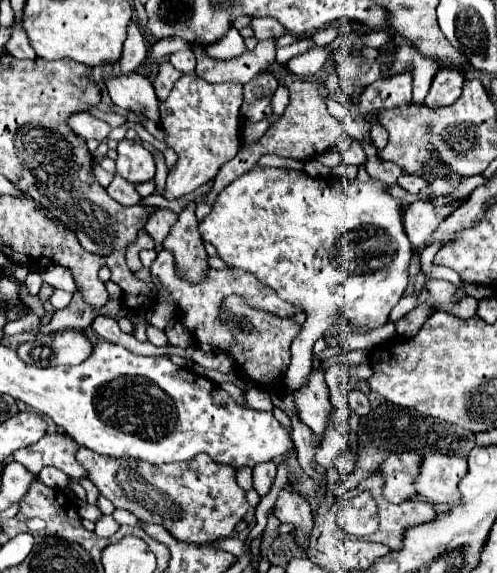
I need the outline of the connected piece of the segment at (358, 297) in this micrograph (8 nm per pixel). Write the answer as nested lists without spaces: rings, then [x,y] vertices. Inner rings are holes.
[[[253,168],[249,172],[245,172],[243,176],[239,176],[237,180],[233,180],[227,188],[223,188],[209,212],[209,216],[199,224],[199,234],[203,240],[211,242],[215,248],[217,248],[217,254],[219,258],[229,264],[229,266],[237,266],[237,268],[245,268],[249,270],[251,274],[257,276],[259,282],[271,286],[279,298],[287,300],[287,302],[293,302],[295,306],[303,306],[305,314],[307,314],[307,320],[305,324],[301,326],[301,332],[297,334],[297,338],[293,340],[291,344],[291,364],[287,368],[287,378],[285,378],[285,386],[289,390],[299,390],[299,386],[305,386],[307,384],[307,378],[311,374],[311,356],[313,356],[313,344],[327,332],[335,326],[335,318],[337,314],[347,314],[349,320],[351,320],[351,326],[367,326],[367,328],[377,328],[381,324],[387,322],[389,318],[389,312],[393,310],[393,306],[401,300],[407,284],[409,284],[409,260],[413,256],[413,246],[403,230],[403,220],[401,220],[401,208],[399,208],[399,202],[395,198],[391,198],[387,192],[385,192],[385,186],[381,182],[359,182],[355,180],[353,184],[345,184],[343,180],[335,178],[335,180],[319,180],[319,178],[313,178],[305,172],[299,172],[299,170],[287,170],[287,168]]]

